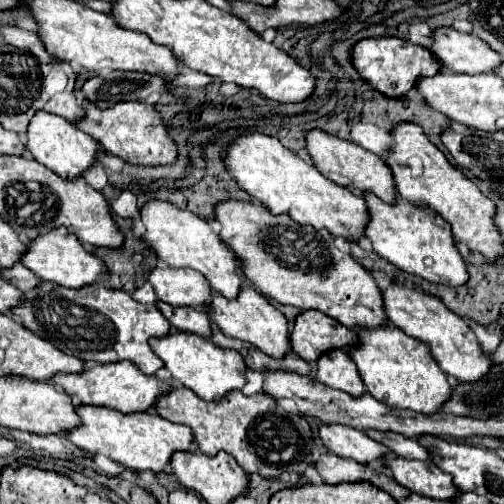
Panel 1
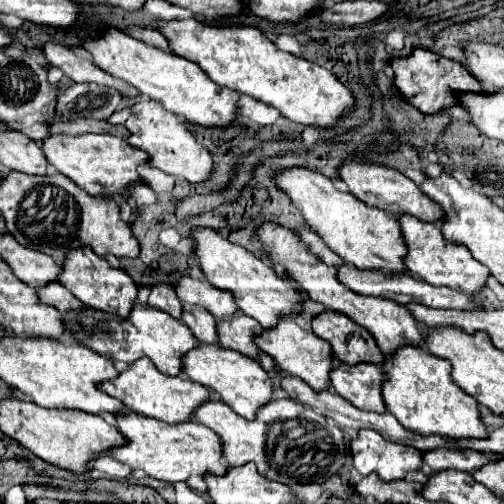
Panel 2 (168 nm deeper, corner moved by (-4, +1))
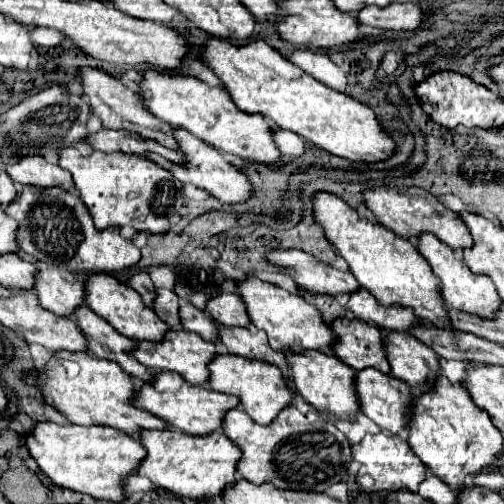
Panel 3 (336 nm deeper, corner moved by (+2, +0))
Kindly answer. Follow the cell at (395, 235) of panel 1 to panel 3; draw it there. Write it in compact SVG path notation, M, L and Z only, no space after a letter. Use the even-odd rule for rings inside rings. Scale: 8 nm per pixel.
M422 232L418 238L416 238L416 248L420 252L420 256L426 258L426 262L430 264L434 276L440 280L440 294L446 302L446 306L452 306L452 308L458 308L458 310L464 310L464 312L470 312L470 314L476 314L476 316L492 316L498 306L500 306L500 296L492 284L492 280L484 274L474 274L462 258L458 258L454 254L454 250L446 244L442 244L434 234L430 232Z

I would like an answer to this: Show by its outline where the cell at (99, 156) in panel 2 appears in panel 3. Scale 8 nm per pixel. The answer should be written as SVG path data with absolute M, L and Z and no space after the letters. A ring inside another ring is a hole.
M62 146L58 150L58 166L72 174L74 188L82 202L88 206L94 224L100 230L128 224L138 232L156 232L156 220L164 220L156 214L156 196L176 196L174 178L170 172L144 156L122 152L106 154L98 150L84 156L74 146Z

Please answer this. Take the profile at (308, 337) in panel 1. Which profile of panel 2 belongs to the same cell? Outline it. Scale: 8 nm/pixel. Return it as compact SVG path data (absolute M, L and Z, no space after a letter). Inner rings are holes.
M324 311L312 321L312 327L320 339L332 345L334 359L346 365L382 365L384 355L378 349L376 339L346 315L338 311Z

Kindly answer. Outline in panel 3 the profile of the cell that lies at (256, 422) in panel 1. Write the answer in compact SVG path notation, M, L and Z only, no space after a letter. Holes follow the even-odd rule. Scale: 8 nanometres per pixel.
M294 406L284 408L268 426L254 424L246 412L232 408L224 414L222 430L242 452L236 466L240 478L252 484L270 482L276 488L324 492L346 476L352 462L348 438L326 416L316 412L300 414Z

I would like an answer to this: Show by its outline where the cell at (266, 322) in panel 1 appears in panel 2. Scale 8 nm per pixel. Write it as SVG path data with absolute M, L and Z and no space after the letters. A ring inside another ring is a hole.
M280 319L280 323L270 329L270 331L264 331L258 339L256 339L258 347L262 351L266 351L276 363L280 369L284 369L286 373L290 375L296 375L300 377L302 381L306 381L316 393L328 389L330 385L330 371L336 367L334 365L334 355L332 355L332 347L320 339L318 335L314 333L308 333L304 329L300 329L296 325L294 319Z

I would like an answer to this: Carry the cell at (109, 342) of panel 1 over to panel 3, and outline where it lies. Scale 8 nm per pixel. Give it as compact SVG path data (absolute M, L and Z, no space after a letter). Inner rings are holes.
M168 330L160 342L150 342L150 340L134 340L134 342L136 342L136 348L130 350L128 354L136 358L140 364L144 364L146 368L154 372L160 372L160 370L176 372L190 384L204 384L208 380L206 364L216 354L216 344L202 340L198 334L186 332L186 330Z

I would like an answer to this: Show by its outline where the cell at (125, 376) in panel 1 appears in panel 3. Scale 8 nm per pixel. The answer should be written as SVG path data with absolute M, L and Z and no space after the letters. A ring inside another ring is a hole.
M158 372L152 376L150 382L142 382L136 388L132 404L136 408L142 408L142 410L158 416L166 424L170 424L186 434L202 436L202 434L210 434L212 430L220 428L224 412L238 406L238 400L236 400L236 396L230 396L230 394L226 396L226 394L216 392L216 390L206 388L206 386L188 384L186 380L182 380L174 372Z

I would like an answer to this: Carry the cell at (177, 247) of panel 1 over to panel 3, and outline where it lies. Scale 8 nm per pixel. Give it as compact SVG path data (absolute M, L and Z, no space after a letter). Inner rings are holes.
M256 276L236 280L236 288L238 288L240 298L246 304L250 322L268 334L268 342L274 350L278 350L278 352L286 352L286 350L292 350L292 352L322 350L322 352L328 352L330 344L334 342L334 334L332 334L330 326L322 320L316 306L308 304L298 294L292 294L292 292L288 292L276 284L264 282Z

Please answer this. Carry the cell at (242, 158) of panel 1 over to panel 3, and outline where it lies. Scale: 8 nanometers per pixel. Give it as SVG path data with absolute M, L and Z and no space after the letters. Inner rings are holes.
M316 192L310 202L314 222L322 228L326 240L336 248L336 252L348 262L350 272L362 288L372 292L378 300L382 300L382 304L410 306L420 320L436 328L450 326L444 300L442 296L438 296L438 280L434 280L430 266L410 240L396 236L382 224L360 218L354 208L350 208L342 198L330 192Z

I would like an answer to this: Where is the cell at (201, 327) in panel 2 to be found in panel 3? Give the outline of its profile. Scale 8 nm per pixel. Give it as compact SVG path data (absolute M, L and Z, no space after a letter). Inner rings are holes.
M162 288L158 290L158 300L154 304L154 312L158 314L158 318L166 324L170 324L170 328L178 328L180 322L180 310L178 310L178 294L174 290Z

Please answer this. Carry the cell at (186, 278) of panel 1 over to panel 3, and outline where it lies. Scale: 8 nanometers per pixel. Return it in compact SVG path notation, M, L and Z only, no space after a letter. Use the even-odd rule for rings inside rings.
M218 292L206 302L204 312L224 326L244 326L244 328L250 326L250 318L246 316L246 306L242 304L242 300L238 300L236 294Z

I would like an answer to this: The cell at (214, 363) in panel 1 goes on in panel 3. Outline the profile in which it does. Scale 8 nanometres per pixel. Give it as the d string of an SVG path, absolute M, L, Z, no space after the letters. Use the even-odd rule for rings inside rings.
M216 354L208 362L208 386L212 390L232 394L240 400L240 408L256 422L256 424L270 424L274 416L282 408L286 408L292 400L292 390L286 386L282 374L272 364L262 364L258 360L242 360L234 354Z

